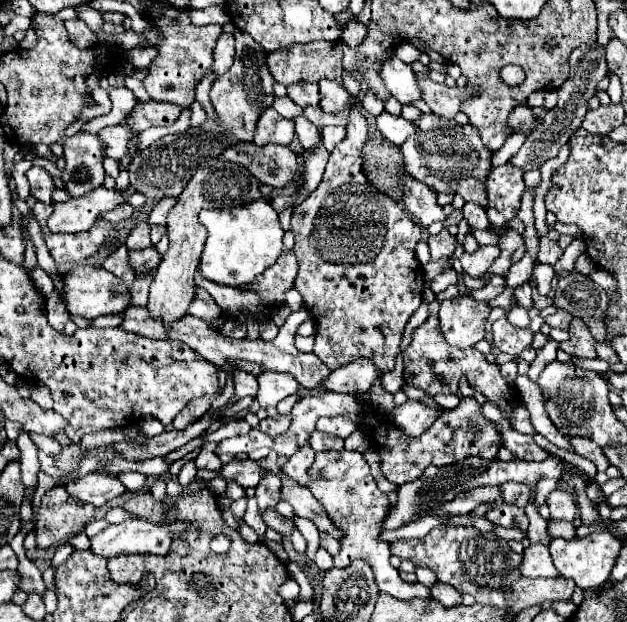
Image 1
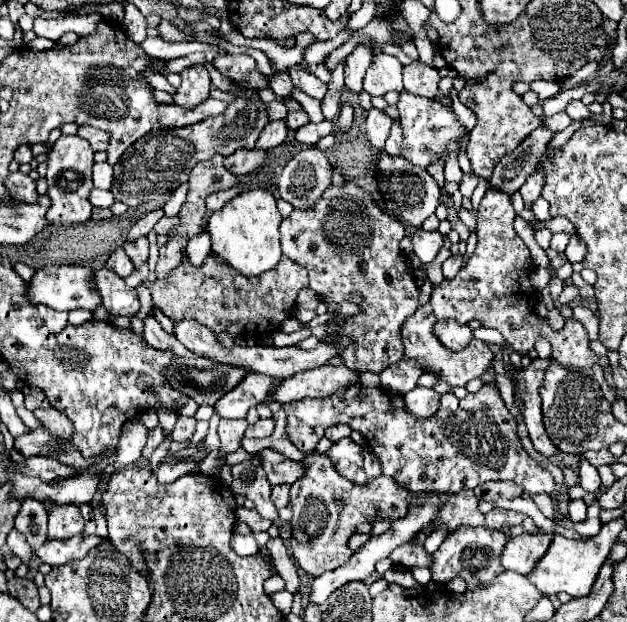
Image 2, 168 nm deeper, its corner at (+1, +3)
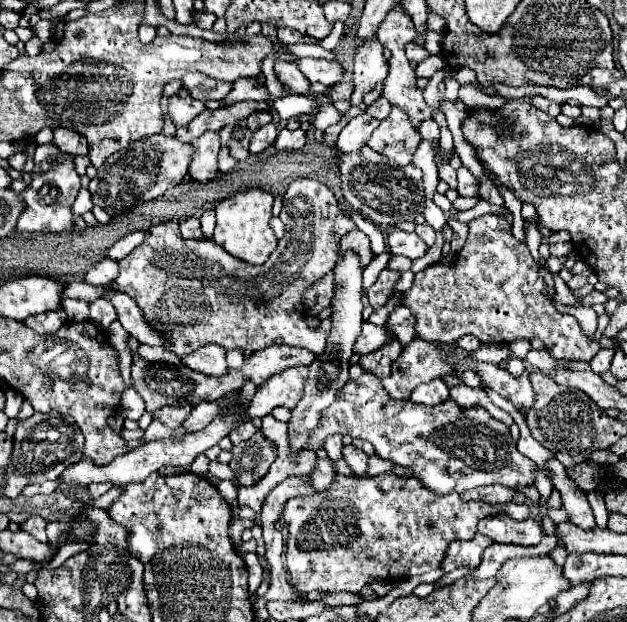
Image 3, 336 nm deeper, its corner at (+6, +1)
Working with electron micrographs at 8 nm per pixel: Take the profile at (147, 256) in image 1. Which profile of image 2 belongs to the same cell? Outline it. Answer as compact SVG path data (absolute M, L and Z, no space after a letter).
M117 248L117 250L111 254L111 258L107 260L107 266L113 268L121 278L127 278L127 276L133 272L133 262L131 262L131 258L129 258L121 248Z

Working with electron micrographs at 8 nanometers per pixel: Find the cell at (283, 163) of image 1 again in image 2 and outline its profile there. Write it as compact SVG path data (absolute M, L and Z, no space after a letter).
M239 148L231 156L225 158L225 168L229 172L233 172L235 176L245 176L245 174L259 172L259 168L263 168L267 164L267 160L269 158L267 158L265 150Z

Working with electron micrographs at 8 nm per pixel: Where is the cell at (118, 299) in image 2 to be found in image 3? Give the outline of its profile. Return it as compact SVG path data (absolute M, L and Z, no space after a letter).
M98 298L90 304L90 320L94 324L98 324L102 330L108 330L108 326L116 320L114 314L114 306L110 306L110 302L106 302L104 298Z

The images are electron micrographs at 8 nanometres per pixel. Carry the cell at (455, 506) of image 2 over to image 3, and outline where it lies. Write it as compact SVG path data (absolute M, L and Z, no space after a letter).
M392 472L374 478L348 478L338 474L328 490L286 502L282 512L282 520L288 526L286 570L292 586L300 594L308 594L312 590L326 594L360 592L372 580L400 582L402 578L420 576L440 568L450 542L472 538L482 518L502 514L504 508L500 504L488 504L482 500L464 502L458 494L438 496L416 478L398 478Z

